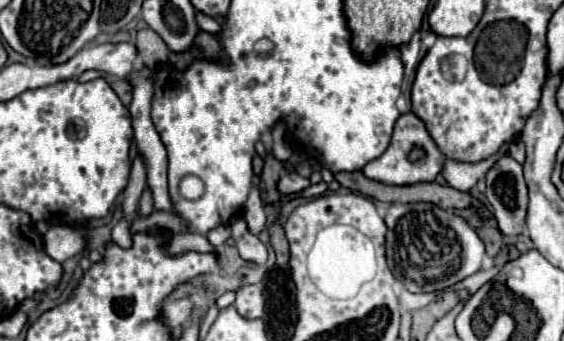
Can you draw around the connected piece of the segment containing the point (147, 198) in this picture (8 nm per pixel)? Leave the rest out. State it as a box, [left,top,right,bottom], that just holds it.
[139,188,155,216]

